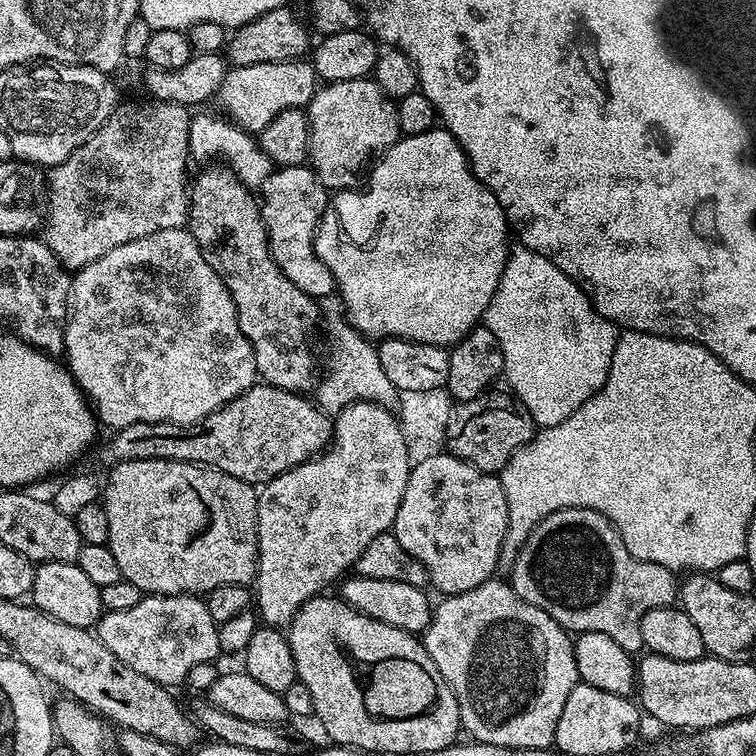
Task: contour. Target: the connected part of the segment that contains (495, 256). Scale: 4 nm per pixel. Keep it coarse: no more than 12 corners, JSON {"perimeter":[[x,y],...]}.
{"perimeter":[[442,126],[316,228],[347,319],[455,346],[510,225]]}

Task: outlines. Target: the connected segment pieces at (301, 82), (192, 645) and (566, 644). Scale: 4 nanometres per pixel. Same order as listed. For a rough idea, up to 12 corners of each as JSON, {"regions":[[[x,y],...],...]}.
{"regions":[[[307,59],[229,67],[214,100],[258,134],[312,101]],[[144,594],[97,638],[130,670],[183,685],[221,655],[200,596]],[[500,578],[422,643],[473,741],[538,750],[581,683],[573,637]]]}

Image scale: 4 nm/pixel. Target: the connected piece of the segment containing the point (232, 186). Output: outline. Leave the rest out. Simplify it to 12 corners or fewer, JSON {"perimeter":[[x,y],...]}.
{"perimeter":[[227,166],[190,184],[187,227],[222,278],[259,379],[315,389],[315,299],[272,263]]}

